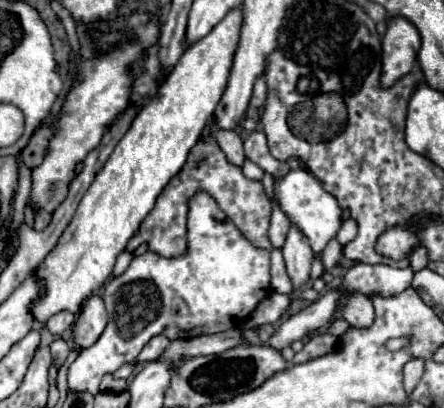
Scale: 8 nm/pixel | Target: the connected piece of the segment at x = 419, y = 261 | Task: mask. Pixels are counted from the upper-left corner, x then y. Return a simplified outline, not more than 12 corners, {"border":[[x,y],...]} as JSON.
{"border":[[416,248],[410,256],[412,270],[428,264],[428,250]]}

